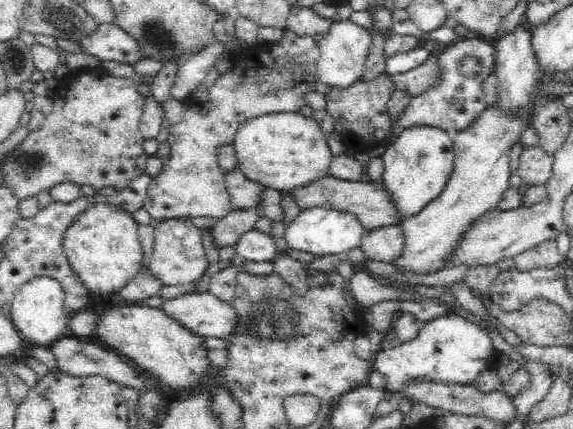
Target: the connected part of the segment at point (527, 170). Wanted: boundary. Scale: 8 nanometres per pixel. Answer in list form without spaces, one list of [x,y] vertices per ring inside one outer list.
[[[541,146],[523,148],[517,174],[529,186],[543,185],[553,175],[554,155]]]

